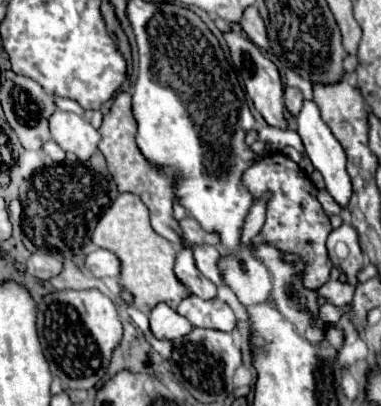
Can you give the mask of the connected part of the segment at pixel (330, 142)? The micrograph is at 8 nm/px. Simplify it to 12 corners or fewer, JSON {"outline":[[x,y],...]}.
{"outline":[[305,99],[297,133],[331,197],[345,207],[345,153],[317,103]]}

